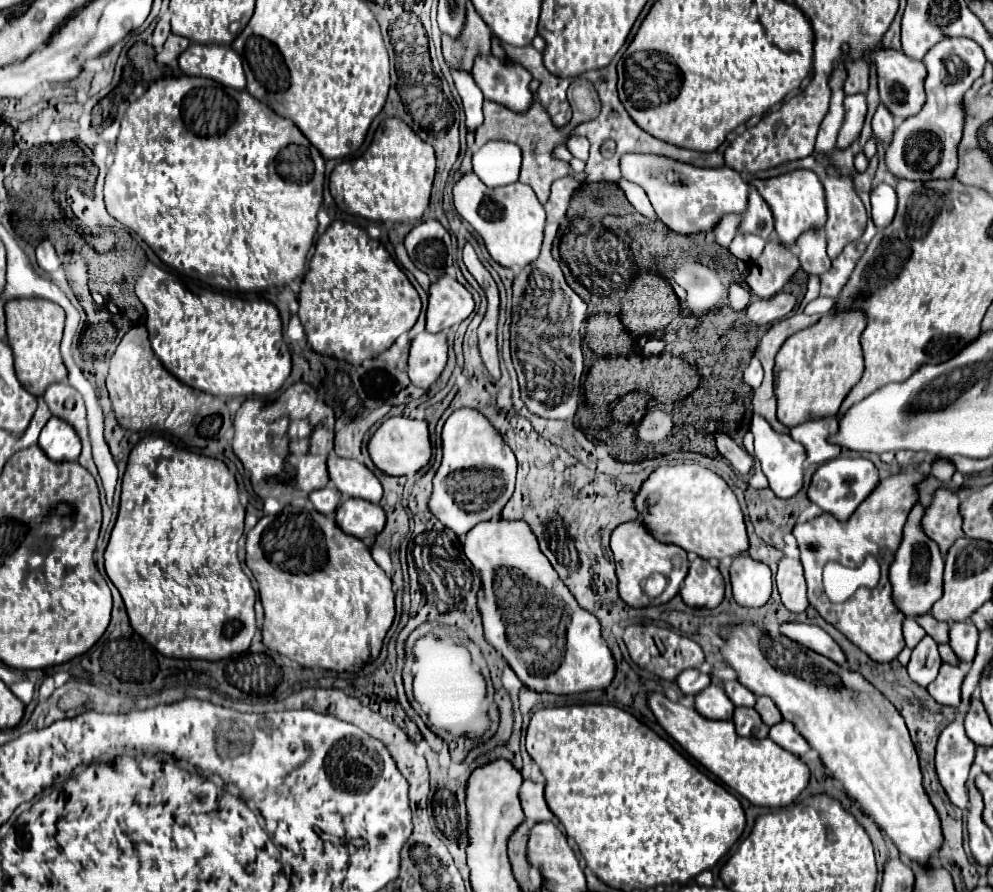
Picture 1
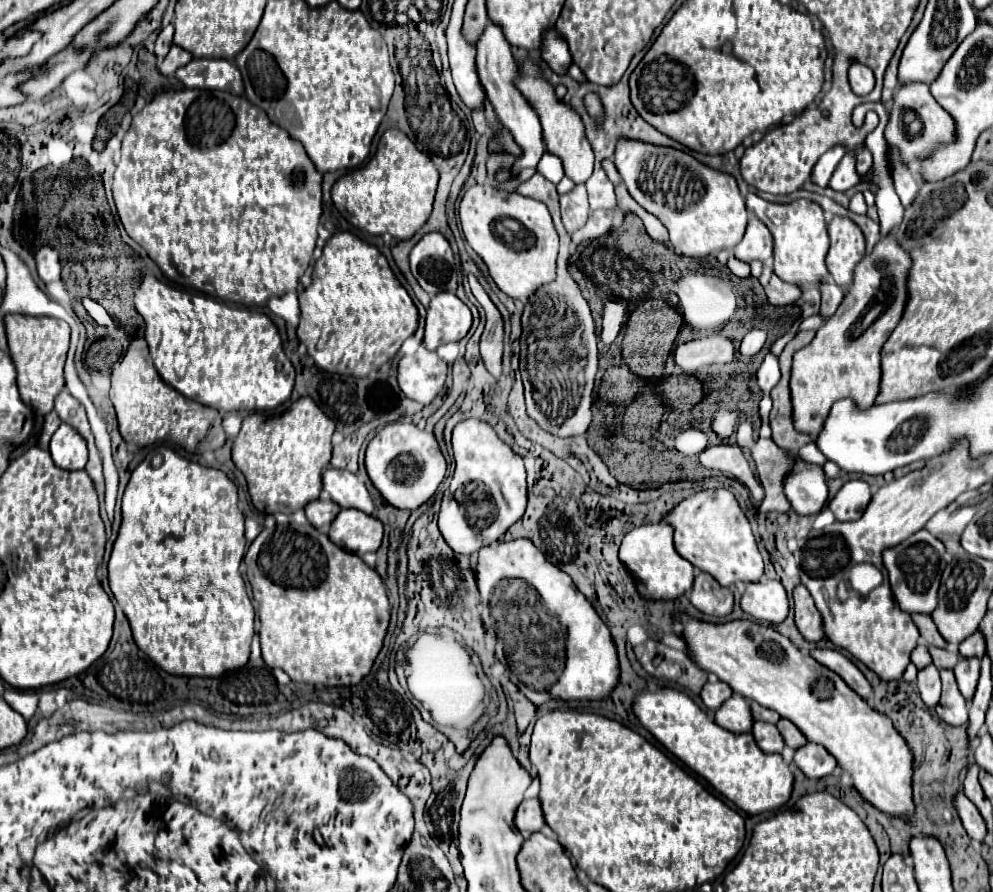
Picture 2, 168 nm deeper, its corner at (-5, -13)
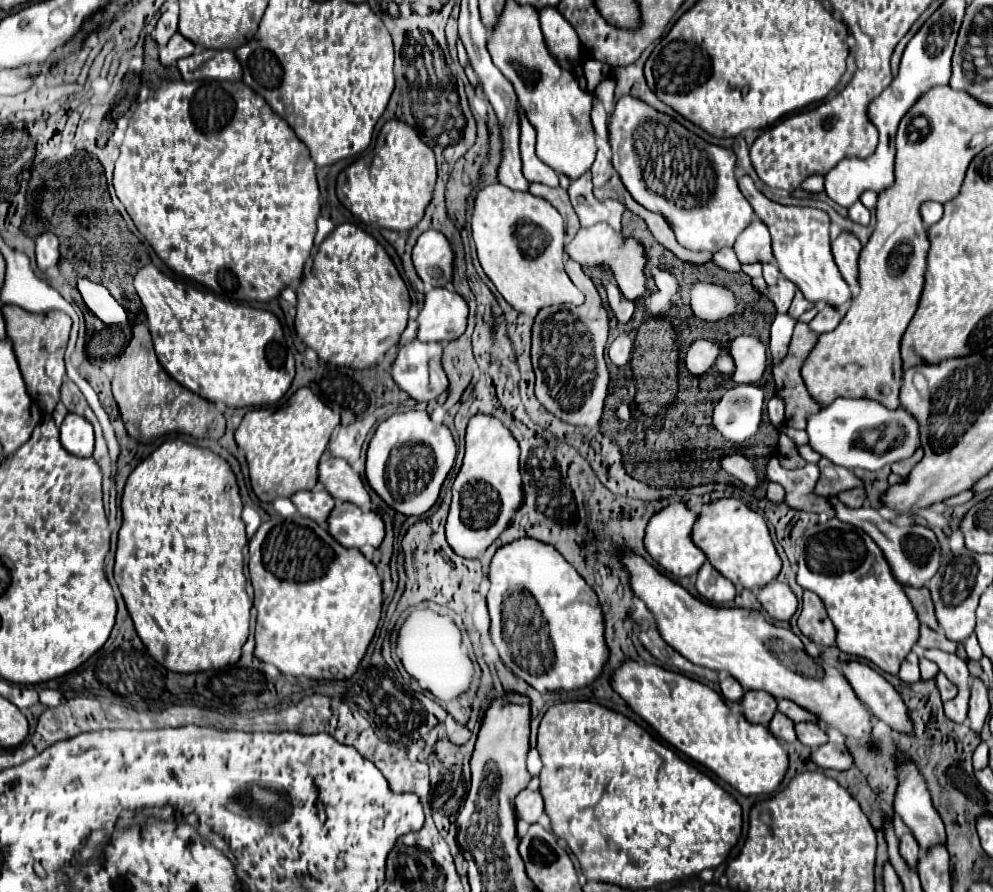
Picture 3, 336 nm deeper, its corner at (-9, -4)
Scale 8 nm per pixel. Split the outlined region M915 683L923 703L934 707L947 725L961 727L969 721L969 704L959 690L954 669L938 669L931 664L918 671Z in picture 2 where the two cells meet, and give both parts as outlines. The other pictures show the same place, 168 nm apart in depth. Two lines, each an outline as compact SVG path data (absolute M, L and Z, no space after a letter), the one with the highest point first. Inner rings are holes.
M934 664L926 666L925 669L918 671L915 683L923 703L928 707L937 707L942 693L940 669Z
M940 669L942 693L940 702L934 707L939 718L947 725L961 727L969 721L969 704L963 698L957 685L954 669Z

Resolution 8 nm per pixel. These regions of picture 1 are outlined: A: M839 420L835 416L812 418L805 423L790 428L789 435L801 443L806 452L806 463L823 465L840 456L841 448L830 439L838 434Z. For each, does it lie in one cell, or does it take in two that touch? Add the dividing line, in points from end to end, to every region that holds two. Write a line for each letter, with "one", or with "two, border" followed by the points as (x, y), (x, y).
A: one

